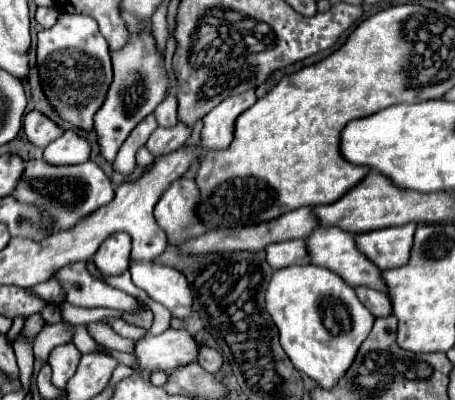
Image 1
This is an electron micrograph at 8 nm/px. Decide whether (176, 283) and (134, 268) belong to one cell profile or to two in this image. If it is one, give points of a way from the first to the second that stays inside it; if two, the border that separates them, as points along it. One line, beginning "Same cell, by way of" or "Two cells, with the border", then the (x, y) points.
Same cell, by way of (155, 279)

